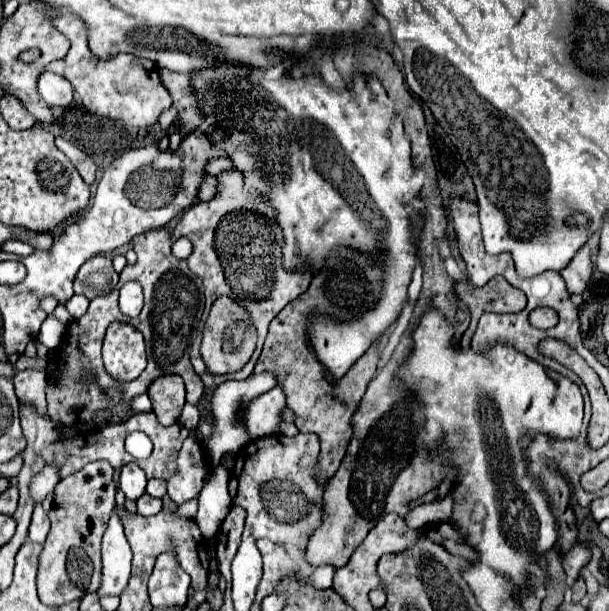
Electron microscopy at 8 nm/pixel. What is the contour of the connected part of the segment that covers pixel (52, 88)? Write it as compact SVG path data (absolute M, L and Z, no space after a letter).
M44 71L38 79L38 89L40 89L40 97L46 101L48 107L66 109L72 103L72 95L74 95L72 85L62 75Z

